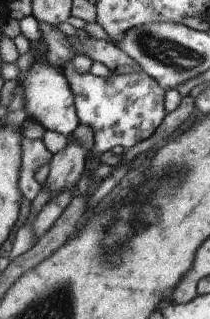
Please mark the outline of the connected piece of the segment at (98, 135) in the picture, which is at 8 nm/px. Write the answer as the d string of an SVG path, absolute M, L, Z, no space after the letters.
M71 61L66 62L61 69L73 95L79 124L90 125L93 130L92 149L85 153L82 175L77 181L79 195L90 195L99 184L99 179L90 174L98 166L98 155L112 149L114 145L132 147L134 143L148 139L160 125L166 115L163 106L165 89L144 72L118 75L110 71L108 77L104 79L90 72L77 73Z

